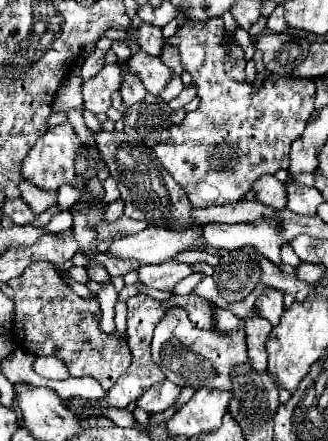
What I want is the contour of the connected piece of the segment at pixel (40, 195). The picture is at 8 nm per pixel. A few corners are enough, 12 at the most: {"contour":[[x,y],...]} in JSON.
{"contour":[[21,182],[21,198],[37,212],[57,204],[55,194]]}

